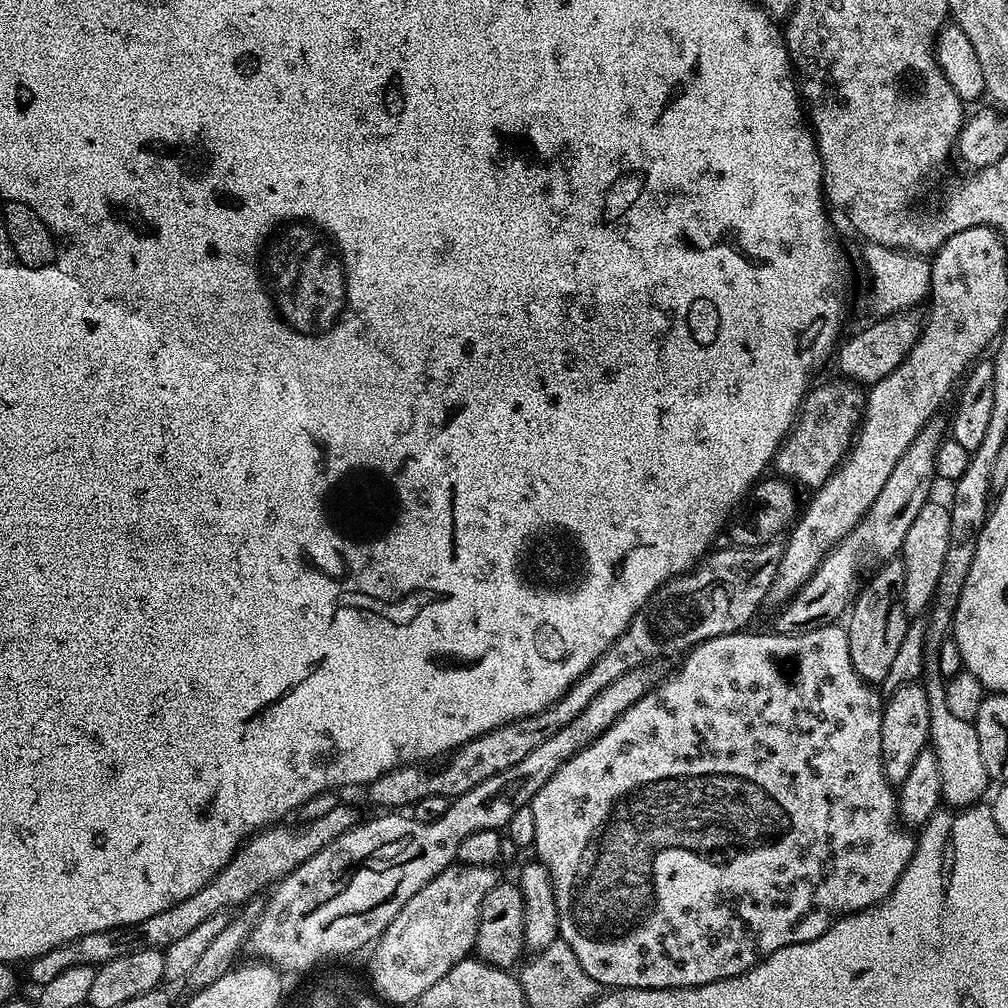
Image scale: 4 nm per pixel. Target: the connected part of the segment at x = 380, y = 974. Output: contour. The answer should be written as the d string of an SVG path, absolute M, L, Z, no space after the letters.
M454 862L446 870L442 870L442 874L426 882L426 886L422 886L422 890L418 890L418 894L414 894L414 898L410 898L410 902L406 902L402 910L398 910L390 926L386 926L386 930L371 945L372 957L368 960L368 976L372 979L371 991L385 1005L415 1005L422 998L422 994L426 994L426 990L430 990L430 986L434 986L438 978L442 978L442 974L449 972L458 962L469 959L476 946L480 907L486 894L490 894L490 890L494 890L498 882L496 870L486 864Z

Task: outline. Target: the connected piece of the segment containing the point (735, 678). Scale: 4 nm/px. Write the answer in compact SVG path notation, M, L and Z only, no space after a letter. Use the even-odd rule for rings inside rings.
M833 622L822 624L818 628L809 628L807 632L793 632L791 634L781 634L775 630L769 630L769 632L752 631L731 632L725 636L715 636L697 644L681 659L685 660L681 662L680 669L677 672L670 673L665 680L663 677L641 700L634 702L634 706L630 706L630 710L623 712L602 735L594 738L586 747L574 753L552 775L550 782L546 782L542 786L542 790L538 790L538 794L531 802L530 807L534 810L534 856L535 859L546 866L546 870L552 879L554 898L558 902L559 939L569 944L586 974L590 978L594 978L594 982L605 989L701 988L710 982L740 976L770 954L774 954L774 950L782 950L786 946L810 942L814 938L826 934L826 930L830 930L830 926L836 920L840 920L844 916L855 916L857 912L865 912L867 908L881 904L894 890L898 878L906 870L912 855L916 853L917 837L913 833L911 836L910 833L903 832L903 830L908 830L905 830L901 821L897 819L898 800L894 795L893 785L889 784L882 766L882 714L884 713L882 696L873 685L867 684L854 670L854 666L850 662L850 642L848 641L847 627ZM572 880L624 880L624 886L622 888L570 890Z

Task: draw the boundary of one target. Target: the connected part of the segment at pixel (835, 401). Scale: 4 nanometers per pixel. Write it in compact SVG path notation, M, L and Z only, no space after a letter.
M850 380L840 381L817 385L809 391L800 405L792 431L776 453L777 473L797 485L810 486L812 490L824 485L844 462L859 431L867 400L865 389Z

